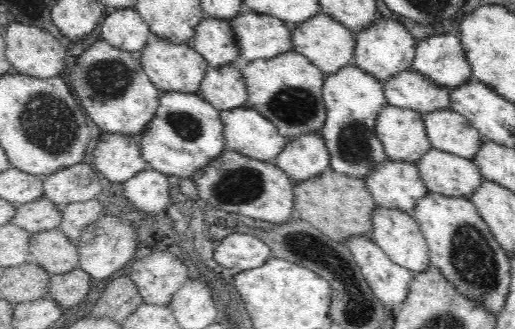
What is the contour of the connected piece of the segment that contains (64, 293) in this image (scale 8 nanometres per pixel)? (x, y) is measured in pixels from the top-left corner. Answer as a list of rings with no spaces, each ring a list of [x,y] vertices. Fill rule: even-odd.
[[[79,266],[70,270],[70,273],[51,274],[46,290],[47,298],[54,300],[60,308],[66,311],[86,299],[86,295],[90,293],[90,285],[92,285],[90,281],[94,279]]]

